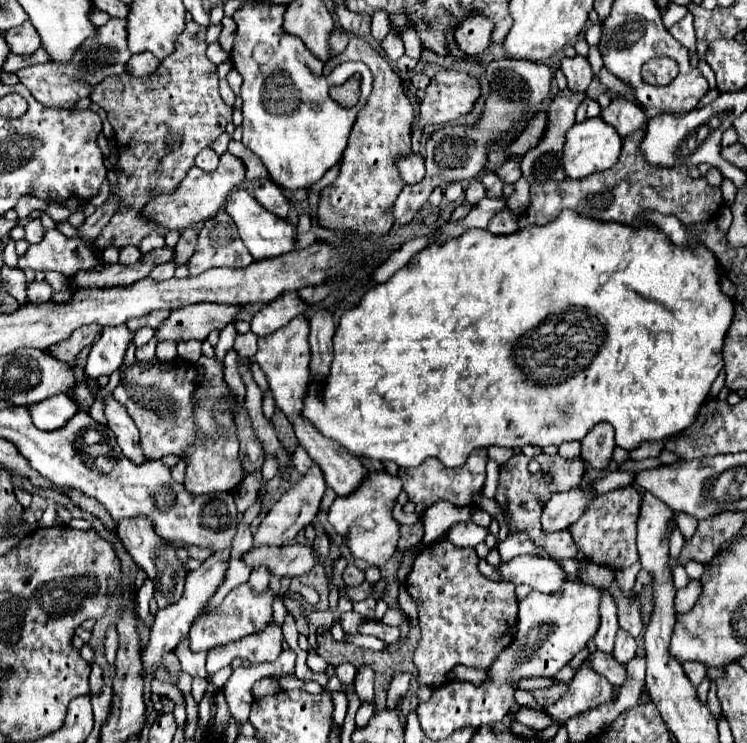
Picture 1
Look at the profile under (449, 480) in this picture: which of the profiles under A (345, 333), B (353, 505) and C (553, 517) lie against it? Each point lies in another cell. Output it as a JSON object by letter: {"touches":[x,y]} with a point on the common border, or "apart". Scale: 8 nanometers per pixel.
{"A":{"touches":[442,462]},"B":{"touches":[401,482]},"C":"apart"}

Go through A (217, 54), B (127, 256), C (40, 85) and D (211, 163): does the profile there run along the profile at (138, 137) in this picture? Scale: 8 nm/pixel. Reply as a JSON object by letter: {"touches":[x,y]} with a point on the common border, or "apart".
{"A":{"touches":[209,58]},"B":{"touches":[128,244]},"C":{"touches":[103,79]},"D":{"touches":[199,152]}}

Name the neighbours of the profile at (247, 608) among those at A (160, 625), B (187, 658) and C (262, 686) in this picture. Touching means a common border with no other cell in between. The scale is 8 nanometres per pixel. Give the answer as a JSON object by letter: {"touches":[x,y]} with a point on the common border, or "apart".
{"A":{"touches":[193,622]},"B":{"touches":[194,651]},"C":"apart"}

